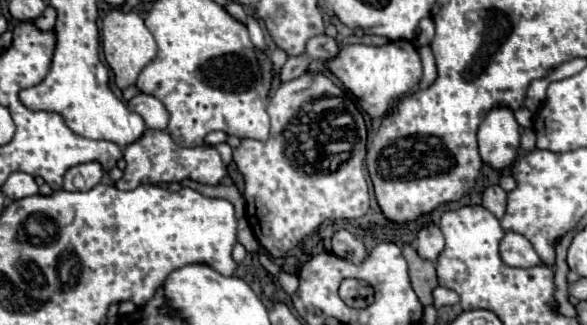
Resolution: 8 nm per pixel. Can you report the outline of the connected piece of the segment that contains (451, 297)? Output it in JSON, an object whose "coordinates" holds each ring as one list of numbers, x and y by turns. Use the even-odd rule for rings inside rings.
{"coordinates":[[436,287,434,289,434,307,436,309,440,309,440,307,444,307,444,305,456,305,460,301,460,297,454,293,454,291,450,291,450,289,446,289,446,287]]}

